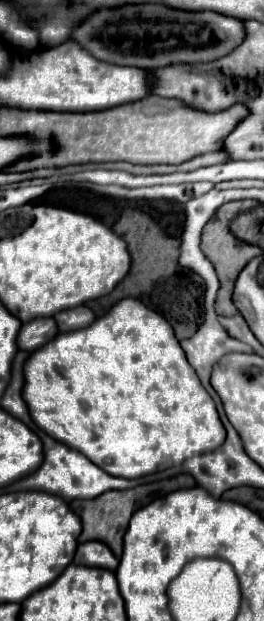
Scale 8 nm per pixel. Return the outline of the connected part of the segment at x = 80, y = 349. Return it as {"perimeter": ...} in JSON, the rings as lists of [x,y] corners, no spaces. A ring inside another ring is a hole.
{"perimeter":[[[136,298],[116,302],[90,326],[56,334],[46,346],[32,352],[24,364],[22,400],[40,430],[56,442],[86,454],[90,462],[108,474],[122,478],[138,478],[178,466],[190,456],[218,448],[226,438],[216,404],[188,366],[172,326]]]}

